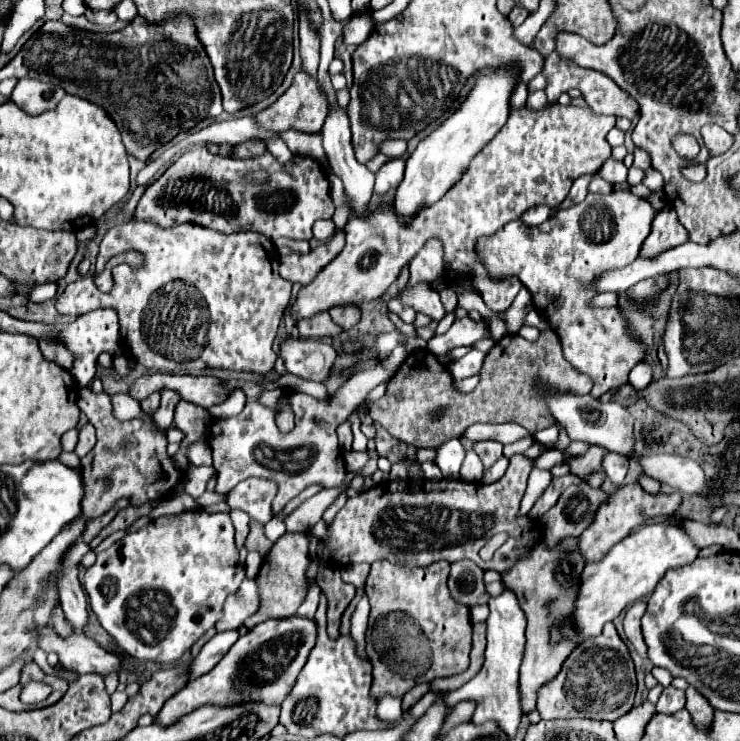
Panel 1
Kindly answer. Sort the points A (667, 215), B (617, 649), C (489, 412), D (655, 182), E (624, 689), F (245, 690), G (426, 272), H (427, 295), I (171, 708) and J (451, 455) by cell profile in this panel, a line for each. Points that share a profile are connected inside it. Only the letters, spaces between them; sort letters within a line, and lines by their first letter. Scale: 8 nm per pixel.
A
B E
C
D
F I
G
H
J

